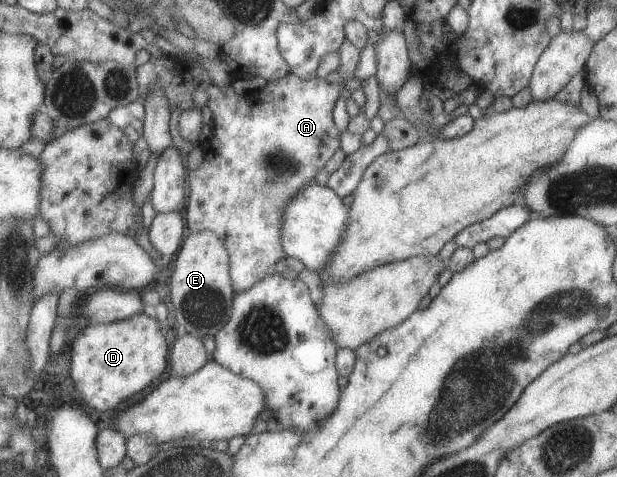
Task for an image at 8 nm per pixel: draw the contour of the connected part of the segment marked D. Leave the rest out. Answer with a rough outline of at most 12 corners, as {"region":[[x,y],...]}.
{"region":[[150,311],[89,323],[73,344],[73,377],[90,407],[151,387],[171,365]]}

